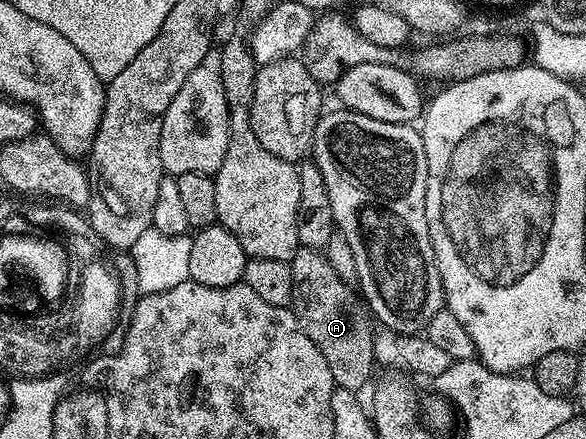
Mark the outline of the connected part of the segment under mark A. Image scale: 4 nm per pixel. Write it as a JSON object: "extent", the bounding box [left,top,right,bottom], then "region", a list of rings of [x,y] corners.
{"extent":[289,247,376,392],"region":[[[299,247],[289,265],[292,270],[294,317],[300,322],[304,334],[308,334],[312,342],[316,342],[320,354],[324,354],[332,370],[335,385],[353,392],[362,390],[366,383],[367,385],[371,383],[375,375],[374,368],[376,369],[374,358],[376,324],[365,299],[348,281],[340,278],[336,270],[332,270],[332,266],[321,251]]]}

